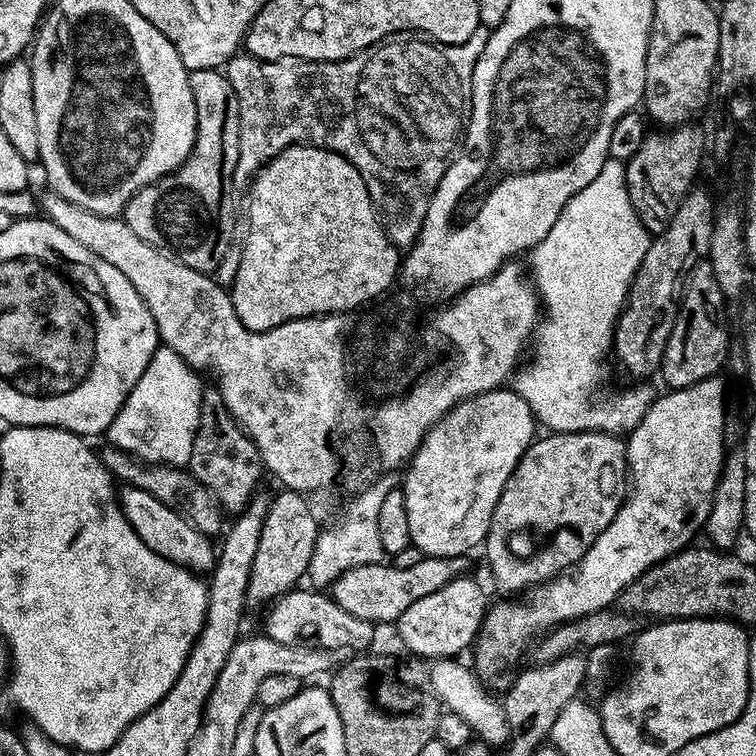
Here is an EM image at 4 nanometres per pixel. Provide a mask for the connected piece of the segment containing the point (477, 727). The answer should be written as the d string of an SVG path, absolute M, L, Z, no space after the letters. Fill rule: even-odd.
M449 658L446 660L412 660L412 663L401 667L401 679L410 686L422 686L427 679L427 687L431 695L435 696L441 705L449 712L458 714L458 718L463 718L473 730L473 733L489 747L497 747L507 741L506 714L503 703L489 693L491 692L483 680L476 675L475 671L460 662L459 659Z

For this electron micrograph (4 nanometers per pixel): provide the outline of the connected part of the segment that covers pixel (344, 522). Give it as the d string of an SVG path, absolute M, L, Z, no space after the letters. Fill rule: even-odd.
M401 468L381 473L371 485L359 491L358 495L342 512L340 518L328 528L323 527L315 540L311 554L307 579L315 589L324 590L331 587L346 570L360 565L378 564L385 557L382 542L379 539L379 510L383 499L390 490L404 485L404 473Z

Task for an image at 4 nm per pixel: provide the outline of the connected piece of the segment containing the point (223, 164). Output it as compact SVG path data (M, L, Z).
M215 68L188 73L190 90L194 94L196 107L196 141L192 153L188 155L186 162L182 162L182 166L175 168L169 176L155 180L153 184L134 194L134 198L130 198L122 213L126 226L130 226L130 230L134 230L138 238L142 238L142 242L150 242L150 246L170 253L186 266L190 266L190 270L209 274L215 273L222 262L230 246L233 229L238 224L236 221L238 208L232 204L234 195L232 179L235 167L238 166L238 122L242 100L238 95L238 88L236 92L235 86L223 76L224 74L223 71Z

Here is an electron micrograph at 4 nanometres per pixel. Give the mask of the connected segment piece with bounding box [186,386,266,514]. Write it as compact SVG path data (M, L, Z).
M214 386L205 387L202 394L198 430L194 434L194 450L190 450L186 468L192 471L191 479L206 486L206 490L214 494L214 498L228 514L243 512L253 496L257 495L260 475L265 475L266 469L258 446L254 446L240 423L232 417L226 402L222 400L222 394Z

